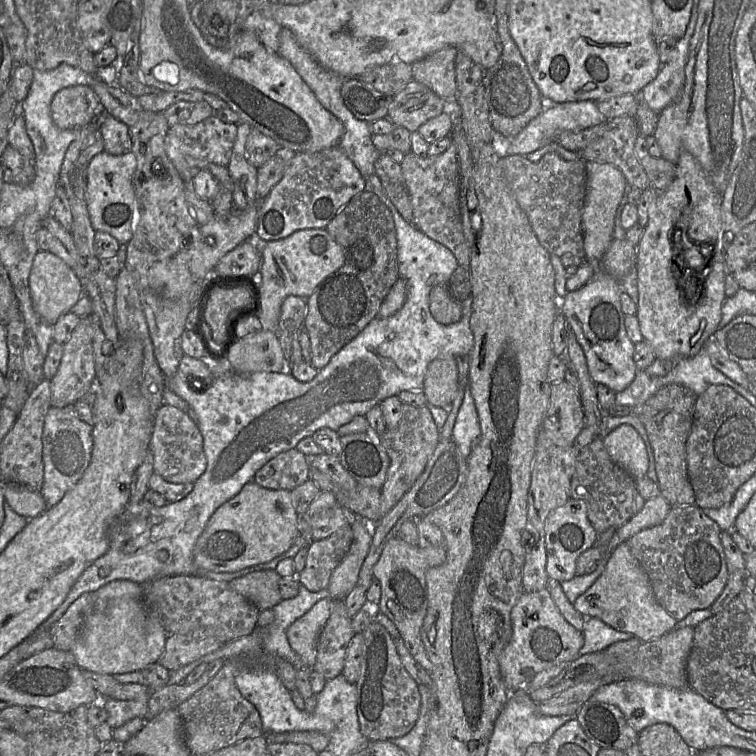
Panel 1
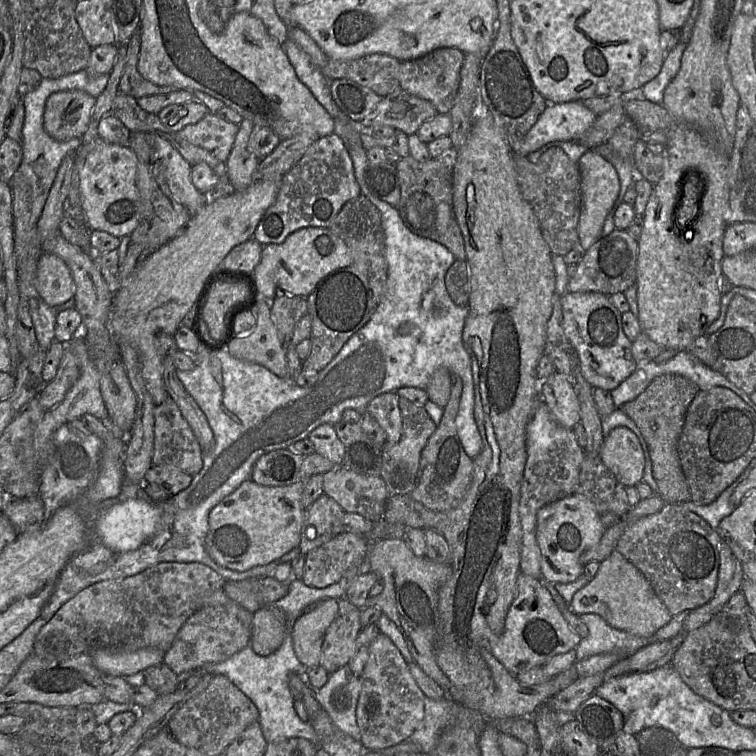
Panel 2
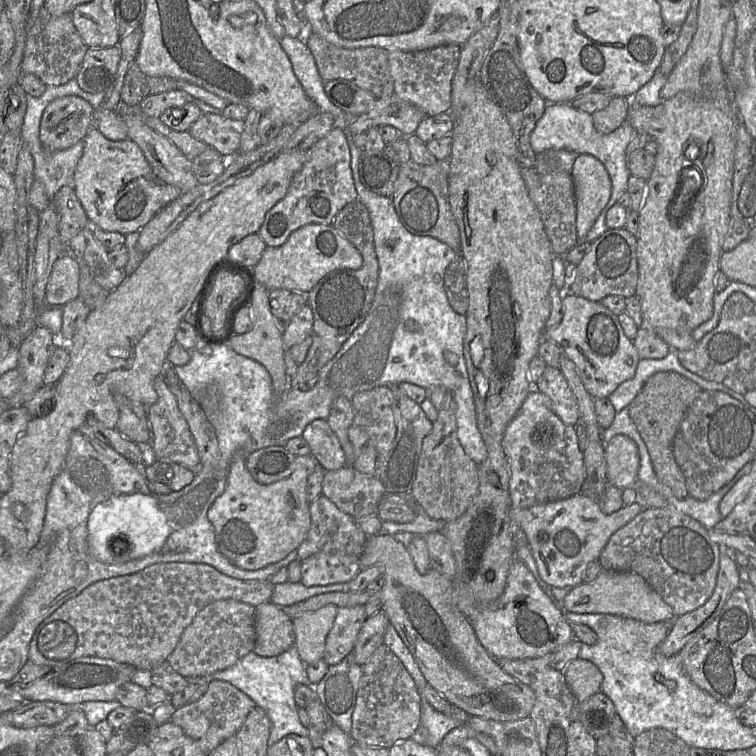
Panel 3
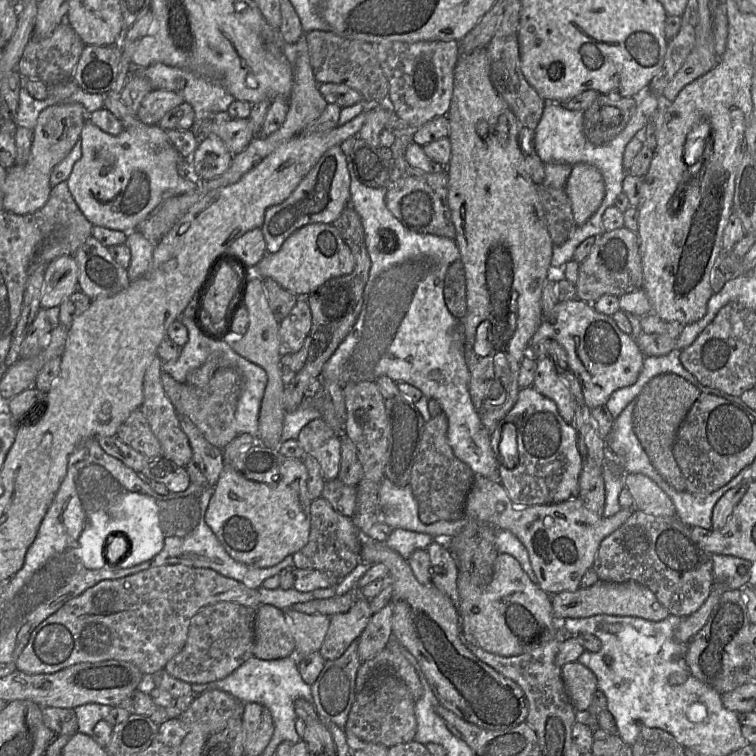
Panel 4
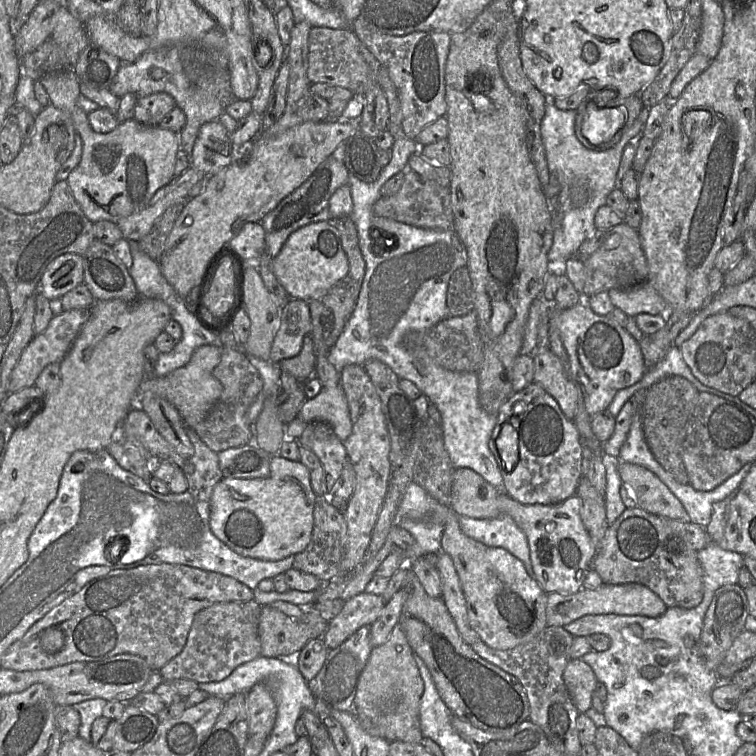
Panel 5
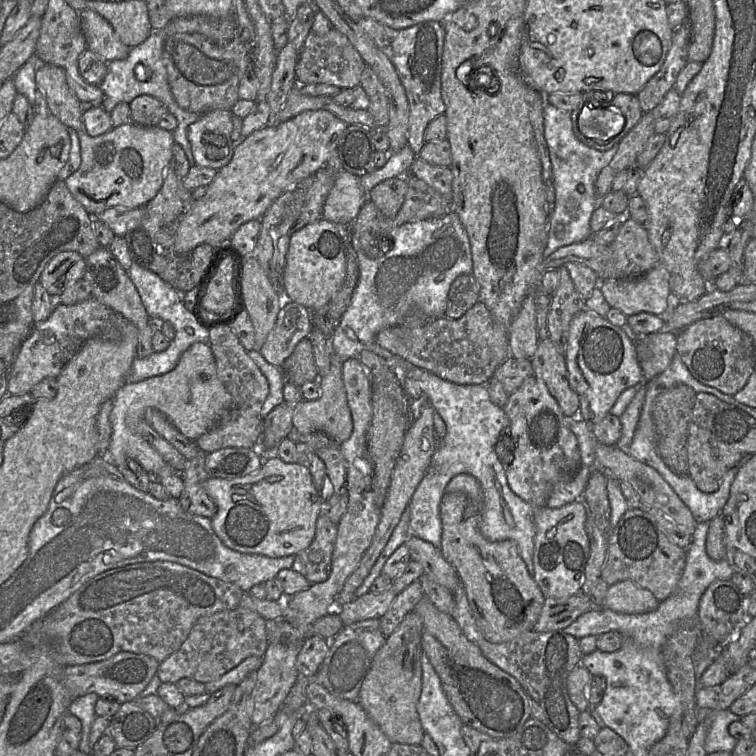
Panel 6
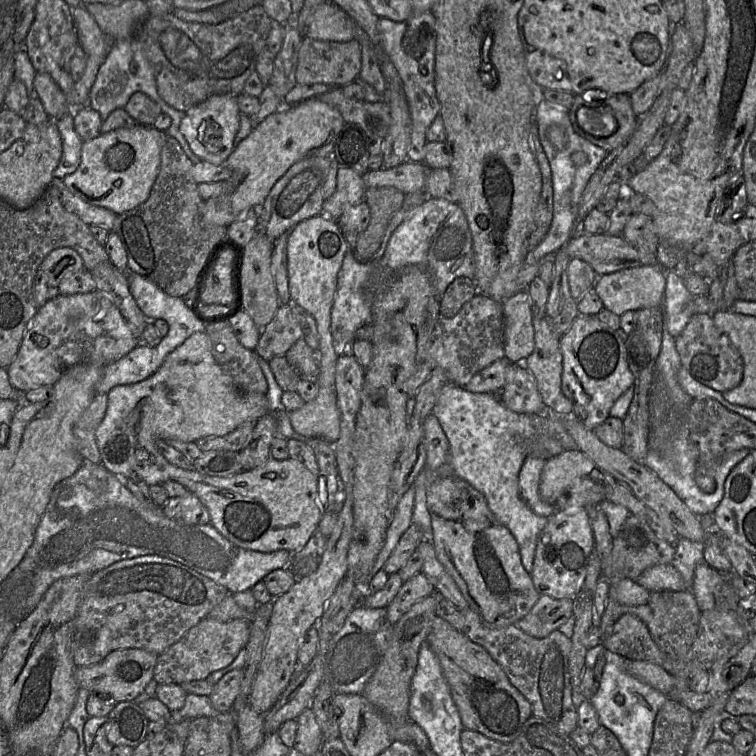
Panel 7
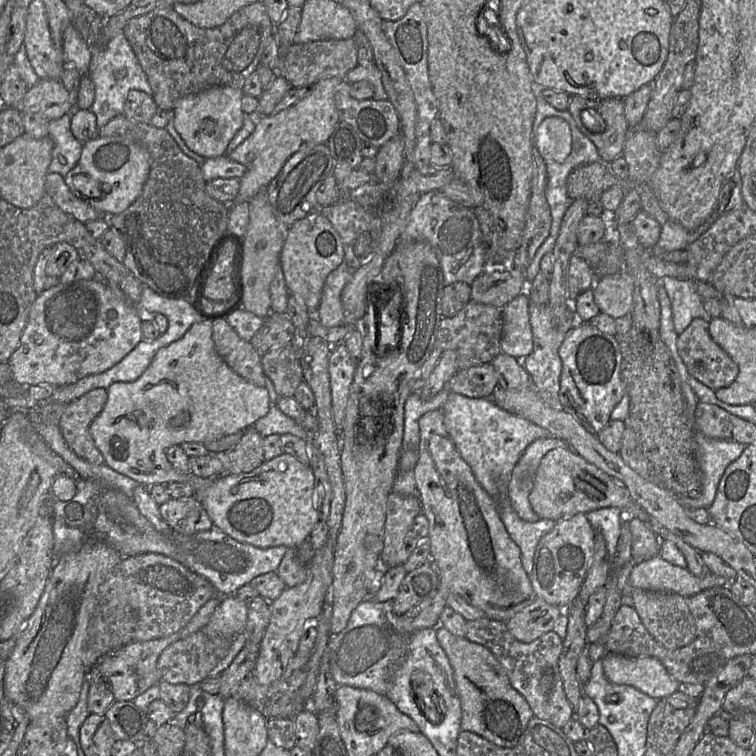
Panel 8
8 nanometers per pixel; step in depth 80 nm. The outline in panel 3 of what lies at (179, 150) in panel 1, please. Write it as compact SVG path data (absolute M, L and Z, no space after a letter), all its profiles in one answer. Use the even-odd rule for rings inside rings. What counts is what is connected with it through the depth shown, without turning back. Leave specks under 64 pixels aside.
M207 112L192 124L188 132L195 139L209 145L228 158L239 150L243 129L243 120L232 120L221 114Z

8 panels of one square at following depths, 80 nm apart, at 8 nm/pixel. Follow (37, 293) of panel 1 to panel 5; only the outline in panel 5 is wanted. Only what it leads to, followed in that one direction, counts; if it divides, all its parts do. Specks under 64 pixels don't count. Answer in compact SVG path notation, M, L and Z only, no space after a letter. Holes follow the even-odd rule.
M62 254L46 267L39 282L39 291L49 301L60 299L83 283L83 271L82 255Z

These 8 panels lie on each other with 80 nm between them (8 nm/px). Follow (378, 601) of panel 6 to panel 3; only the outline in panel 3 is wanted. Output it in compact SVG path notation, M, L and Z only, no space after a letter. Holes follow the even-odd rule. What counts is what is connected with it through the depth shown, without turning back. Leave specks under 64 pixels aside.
M364 605L338 608L325 640L323 660L328 666L339 663L353 650L358 633L366 619Z

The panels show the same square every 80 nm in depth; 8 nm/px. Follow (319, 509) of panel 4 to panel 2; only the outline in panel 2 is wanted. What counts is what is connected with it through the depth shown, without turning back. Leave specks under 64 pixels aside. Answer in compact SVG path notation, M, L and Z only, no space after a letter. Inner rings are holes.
M324 493L315 500L305 510L301 540L298 545L300 553L306 555L341 533L344 513L340 505Z

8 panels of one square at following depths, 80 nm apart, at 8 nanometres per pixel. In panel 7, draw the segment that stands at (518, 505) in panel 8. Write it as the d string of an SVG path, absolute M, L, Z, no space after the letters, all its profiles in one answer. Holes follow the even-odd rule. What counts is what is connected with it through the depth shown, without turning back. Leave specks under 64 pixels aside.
M527 455L518 474L518 489L521 499L540 516L548 518L557 509L543 501L539 495L540 474L545 459L538 455Z

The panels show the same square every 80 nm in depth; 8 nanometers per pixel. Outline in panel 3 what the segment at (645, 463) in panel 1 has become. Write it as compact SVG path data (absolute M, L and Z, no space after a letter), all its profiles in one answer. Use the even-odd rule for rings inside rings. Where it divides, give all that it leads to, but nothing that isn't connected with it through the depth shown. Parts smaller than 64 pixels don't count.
M623 434L604 444L608 483L620 490L634 487L638 479L639 453L636 443Z

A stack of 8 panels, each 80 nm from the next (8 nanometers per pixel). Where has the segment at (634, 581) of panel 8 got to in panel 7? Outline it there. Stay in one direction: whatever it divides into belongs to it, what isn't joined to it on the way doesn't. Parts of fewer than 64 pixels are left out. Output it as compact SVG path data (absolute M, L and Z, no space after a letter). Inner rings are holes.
M672 564L651 566L634 581L650 592L687 590L681 574Z

